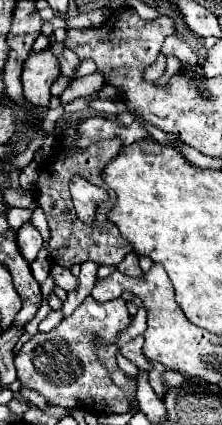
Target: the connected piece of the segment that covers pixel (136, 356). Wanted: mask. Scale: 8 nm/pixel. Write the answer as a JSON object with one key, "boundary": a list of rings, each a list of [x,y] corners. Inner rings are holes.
{"boundary":[[[137,336],[135,340],[131,340],[125,346],[121,346],[119,354],[125,356],[127,360],[131,360],[137,368],[145,368],[147,370],[147,358],[141,354],[141,346],[143,346],[143,336]]]}

